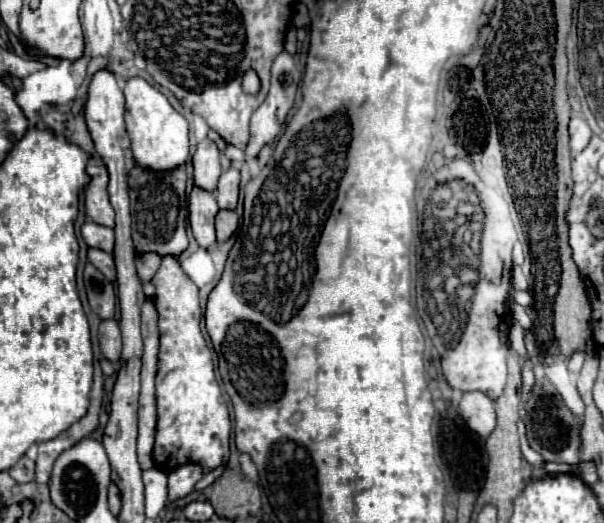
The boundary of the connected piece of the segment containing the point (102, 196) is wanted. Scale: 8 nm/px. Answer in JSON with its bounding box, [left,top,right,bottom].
[85,162,115,228]

